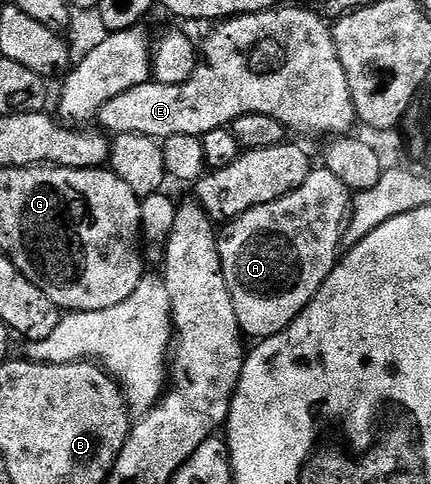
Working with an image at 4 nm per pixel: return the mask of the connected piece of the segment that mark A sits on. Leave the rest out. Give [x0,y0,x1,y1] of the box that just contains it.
[217,167,351,339]

